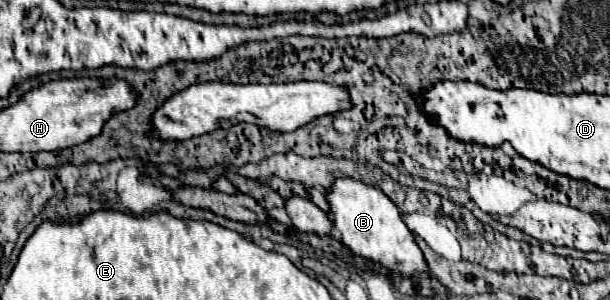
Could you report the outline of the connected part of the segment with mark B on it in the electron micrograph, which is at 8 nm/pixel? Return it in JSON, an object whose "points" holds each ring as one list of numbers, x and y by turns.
{"points":[[339,177,327,189,325,199,333,219,333,233,351,253,381,263,405,277,411,277,417,271,427,271,427,263,413,239,413,233,403,223,397,205,379,187,351,177]]}

